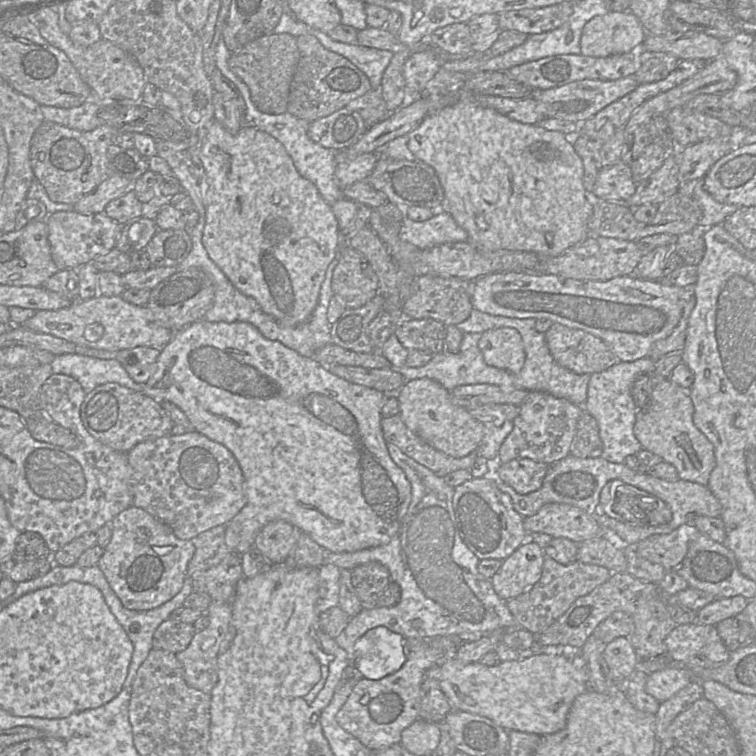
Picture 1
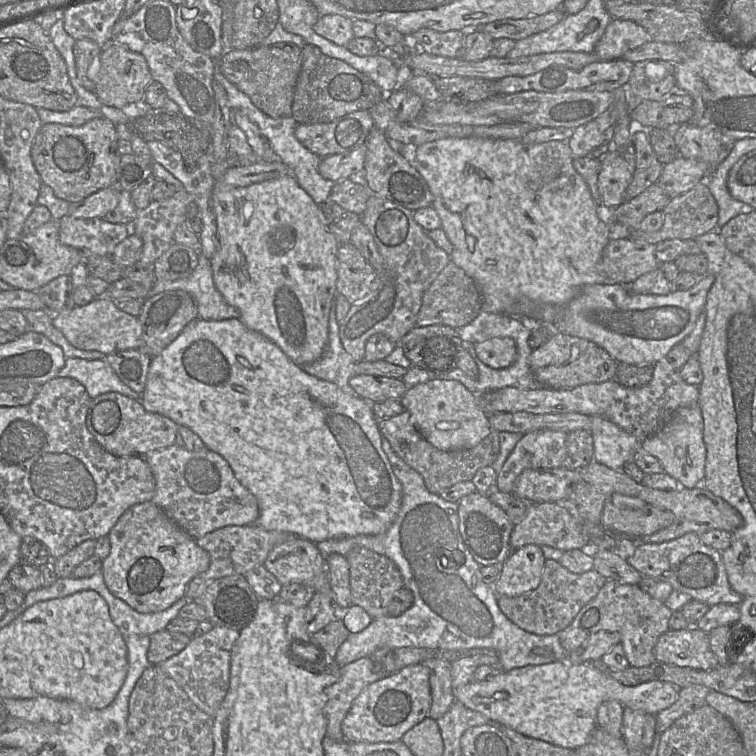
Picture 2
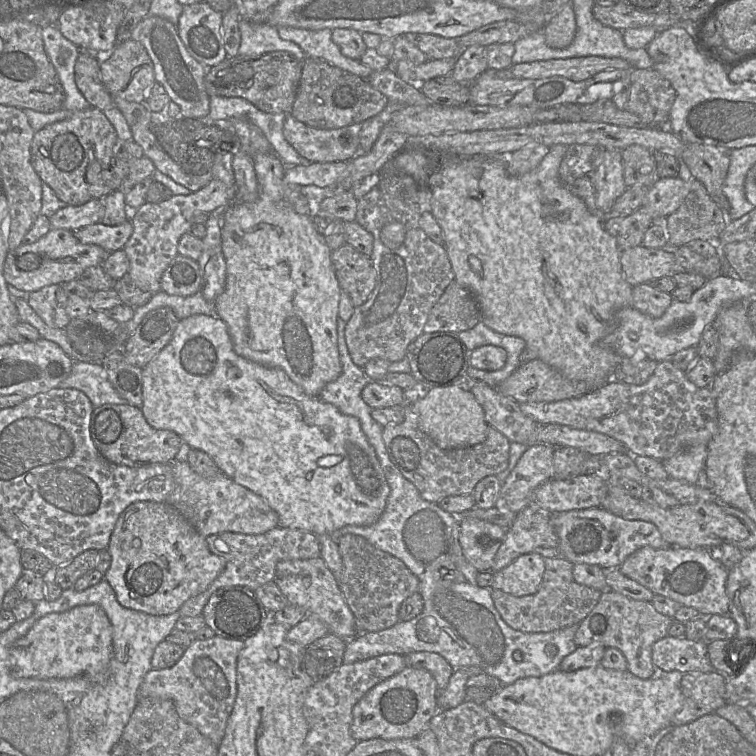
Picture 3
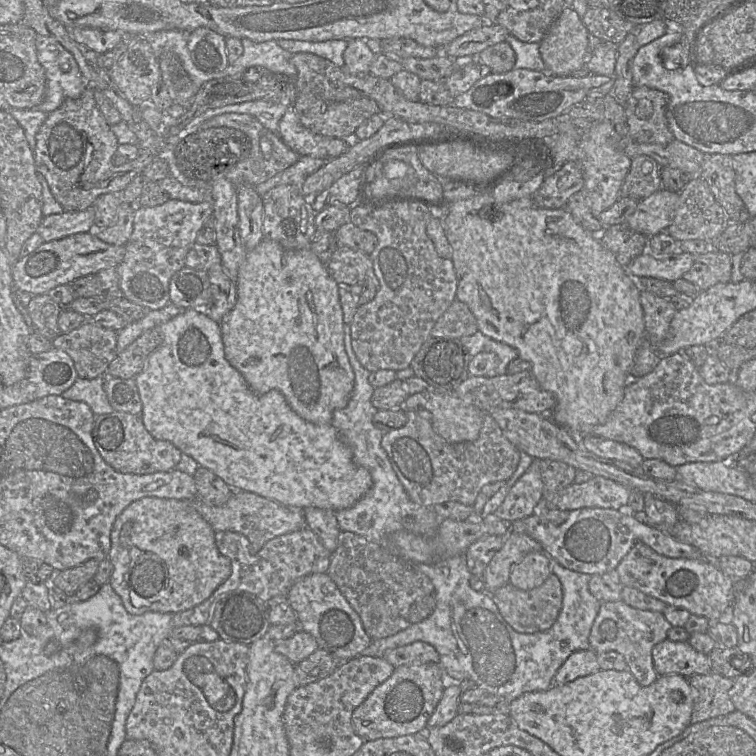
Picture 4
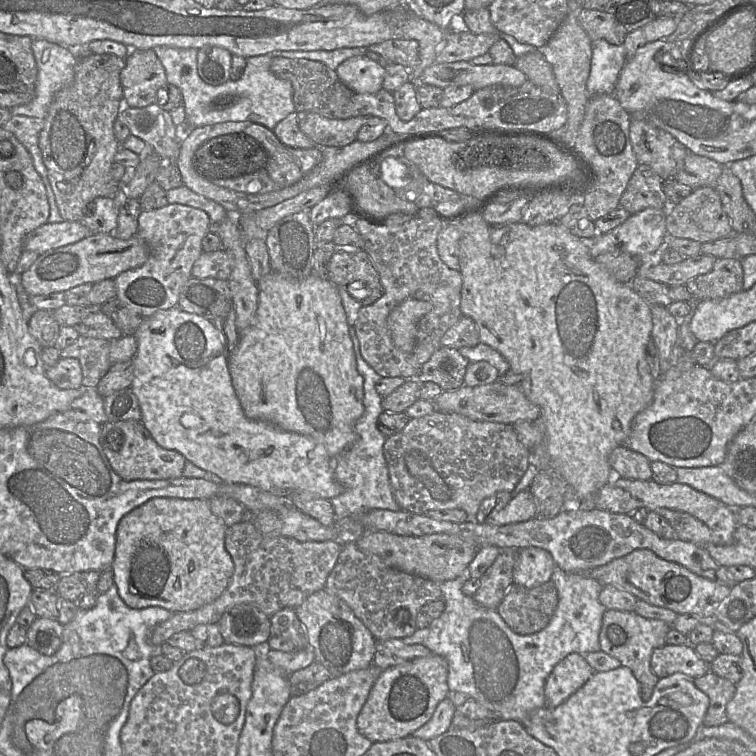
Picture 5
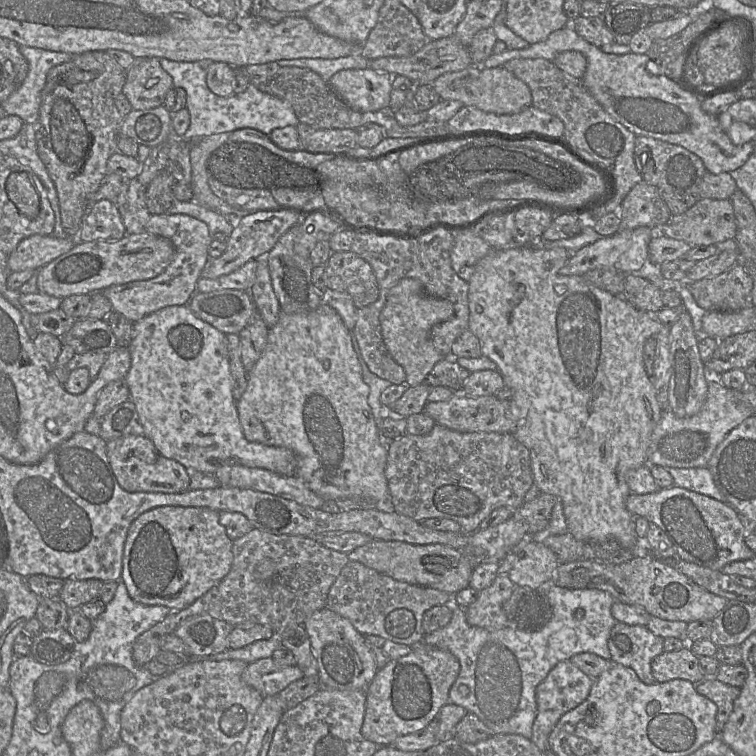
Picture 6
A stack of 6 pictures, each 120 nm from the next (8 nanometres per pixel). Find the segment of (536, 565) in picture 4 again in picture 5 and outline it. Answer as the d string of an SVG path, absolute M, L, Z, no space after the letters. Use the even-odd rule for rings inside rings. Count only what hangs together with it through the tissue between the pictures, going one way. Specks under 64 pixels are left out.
M538 547L517 551L517 562L513 570L515 584L533 588L551 580L556 564L550 552Z

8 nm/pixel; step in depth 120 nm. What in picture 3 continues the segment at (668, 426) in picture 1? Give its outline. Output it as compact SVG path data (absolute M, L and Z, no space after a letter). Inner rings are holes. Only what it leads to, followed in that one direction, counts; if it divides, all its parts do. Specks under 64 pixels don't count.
M697 445L688 448L662 462L668 478L700 484L707 458L707 446Z

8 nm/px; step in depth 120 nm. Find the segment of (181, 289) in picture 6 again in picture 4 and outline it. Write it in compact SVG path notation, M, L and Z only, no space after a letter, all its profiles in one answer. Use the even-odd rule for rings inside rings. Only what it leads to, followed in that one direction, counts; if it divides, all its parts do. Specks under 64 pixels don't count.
M170 198L153 207L135 205L133 232L125 245L125 256L118 265L119 288L127 299L149 311L162 309L170 303L170 280L185 266L186 255L213 210L211 200L191 203Z

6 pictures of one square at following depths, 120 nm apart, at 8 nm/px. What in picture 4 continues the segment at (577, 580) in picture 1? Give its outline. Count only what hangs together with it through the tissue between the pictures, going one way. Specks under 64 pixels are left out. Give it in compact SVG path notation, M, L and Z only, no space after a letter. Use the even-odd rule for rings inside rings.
M552 573L540 587L524 591L506 584L490 595L503 619L518 633L535 633L548 630L556 621L563 600L561 582Z

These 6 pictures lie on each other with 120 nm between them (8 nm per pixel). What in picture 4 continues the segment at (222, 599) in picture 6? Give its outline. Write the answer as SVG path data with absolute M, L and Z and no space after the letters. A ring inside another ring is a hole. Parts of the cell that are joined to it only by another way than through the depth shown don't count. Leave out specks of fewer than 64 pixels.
M308 527L269 540L256 554L251 554L248 538L238 532L215 532L215 543L219 552L230 559L231 574L207 600L191 609L173 614L173 628L208 624L215 603L233 591L251 593L265 604L274 596L287 596L290 588L299 579L311 574L328 573L332 557Z

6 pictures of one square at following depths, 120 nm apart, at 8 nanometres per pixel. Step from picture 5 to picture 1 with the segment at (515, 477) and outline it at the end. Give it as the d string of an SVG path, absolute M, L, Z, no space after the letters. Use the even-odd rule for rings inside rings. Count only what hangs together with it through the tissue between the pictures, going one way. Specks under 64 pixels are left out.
M399 415L382 417L381 426L386 443L396 445L404 454L427 467L438 477L460 469L470 470L477 451L461 458L446 455L423 441L407 428Z

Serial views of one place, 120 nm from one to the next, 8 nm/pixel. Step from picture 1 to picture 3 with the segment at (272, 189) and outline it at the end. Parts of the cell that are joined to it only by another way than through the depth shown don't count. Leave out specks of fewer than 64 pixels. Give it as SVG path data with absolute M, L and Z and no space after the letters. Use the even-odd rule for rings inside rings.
M261 196L248 203L234 201L221 212L221 240L222 251L226 260L226 284L224 291L216 298L214 303L217 317L221 318L228 327L234 352L248 361L282 369L305 394L318 397L322 389L328 383L336 380L342 372L337 341L341 287L331 261L332 251L315 230L312 216L299 214L291 207L278 204Z

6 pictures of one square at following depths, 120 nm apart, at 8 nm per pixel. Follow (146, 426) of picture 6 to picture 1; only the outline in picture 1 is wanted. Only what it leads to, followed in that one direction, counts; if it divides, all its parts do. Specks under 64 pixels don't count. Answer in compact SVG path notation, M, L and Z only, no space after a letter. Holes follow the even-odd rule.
M199 320L176 332L172 340L160 350L143 393L160 404L168 401L177 405L185 413L195 431L225 446L238 462L244 478L246 504L226 524L225 544L231 553L242 555L254 548L257 534L265 525L276 520L290 523L308 534L325 551L334 553L355 552L388 544L400 530L411 501L411 484L404 471L392 460L386 447L381 420L383 403L388 395L383 392L337 377L327 366L323 366L314 358L304 357L278 341L267 339L250 323Z

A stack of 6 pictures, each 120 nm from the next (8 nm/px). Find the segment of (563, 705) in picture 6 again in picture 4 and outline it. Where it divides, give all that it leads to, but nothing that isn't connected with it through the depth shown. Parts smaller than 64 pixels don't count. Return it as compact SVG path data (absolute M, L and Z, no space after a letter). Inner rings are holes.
M591 649L572 653L557 670L552 686L561 686L597 672L599 669L597 653Z

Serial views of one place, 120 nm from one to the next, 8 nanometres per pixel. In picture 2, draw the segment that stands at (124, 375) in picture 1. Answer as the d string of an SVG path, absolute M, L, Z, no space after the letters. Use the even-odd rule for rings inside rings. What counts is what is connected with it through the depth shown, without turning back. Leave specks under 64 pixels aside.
M66 358L57 377L74 378L85 387L91 399L107 392L118 392L133 399L141 399L139 393L130 389L118 378L105 359Z

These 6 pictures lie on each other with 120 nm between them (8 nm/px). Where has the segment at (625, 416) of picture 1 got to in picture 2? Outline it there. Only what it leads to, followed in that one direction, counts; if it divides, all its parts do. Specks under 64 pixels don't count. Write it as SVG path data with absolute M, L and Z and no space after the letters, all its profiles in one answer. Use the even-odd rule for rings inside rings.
M603 416L590 418L593 460L613 470L622 470L624 464L631 461L634 453L641 448L641 441Z

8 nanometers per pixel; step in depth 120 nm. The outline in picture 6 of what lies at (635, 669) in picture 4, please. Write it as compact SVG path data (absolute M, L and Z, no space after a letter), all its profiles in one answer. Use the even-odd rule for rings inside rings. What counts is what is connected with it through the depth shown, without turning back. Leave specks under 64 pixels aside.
M618 622L610 631L608 648L613 664L631 668L646 685L656 681L651 662L663 650L664 639L653 634L647 626Z

